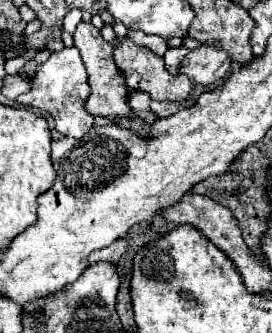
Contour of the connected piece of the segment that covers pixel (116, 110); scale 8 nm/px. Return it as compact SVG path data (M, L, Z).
M80 22L74 30L74 46L82 54L82 62L88 72L88 82L92 88L92 94L86 100L86 108L92 116L106 116L114 120L116 116L130 116L130 108L126 104L126 84L122 82L122 72L118 70L114 58L112 58L112 44L106 42L98 28L94 28L90 22Z

